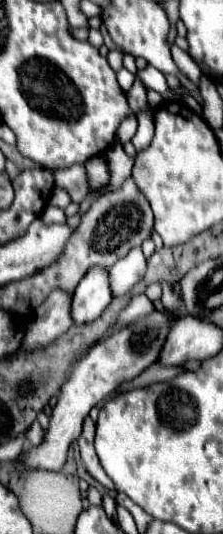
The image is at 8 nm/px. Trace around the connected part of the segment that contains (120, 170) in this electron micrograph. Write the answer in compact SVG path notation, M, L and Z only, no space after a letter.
M119 141L109 147L109 151L105 153L105 157L107 157L107 163L111 167L111 183L109 183L107 189L115 189L115 187L119 187L131 175L133 157L129 157L123 151L123 147L121 147Z

